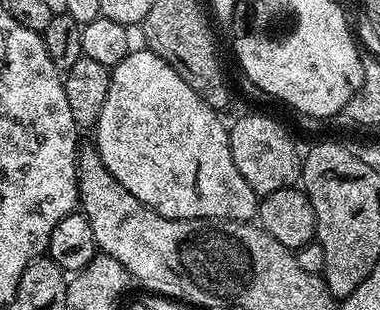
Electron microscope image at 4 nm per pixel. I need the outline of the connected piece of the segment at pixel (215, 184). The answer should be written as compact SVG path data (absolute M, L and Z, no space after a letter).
M135 48L111 70L109 96L93 127L93 145L111 175L125 184L141 204L153 208L161 216L250 223L256 217L259 198L253 188L245 184L245 176L237 172L229 148L229 130L219 118L222 117L216 110L205 104L161 56L146 48Z

